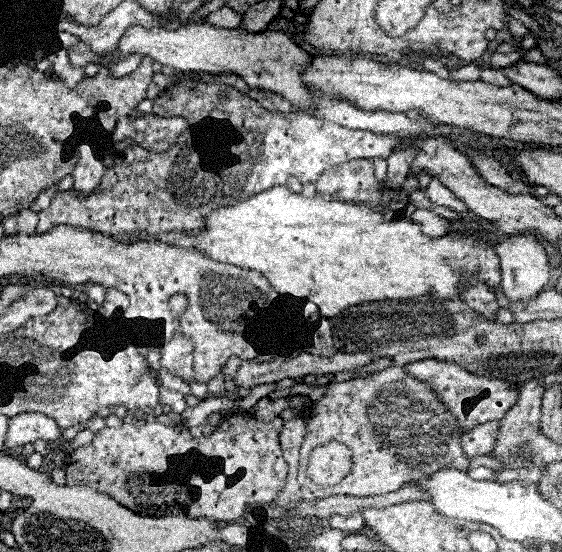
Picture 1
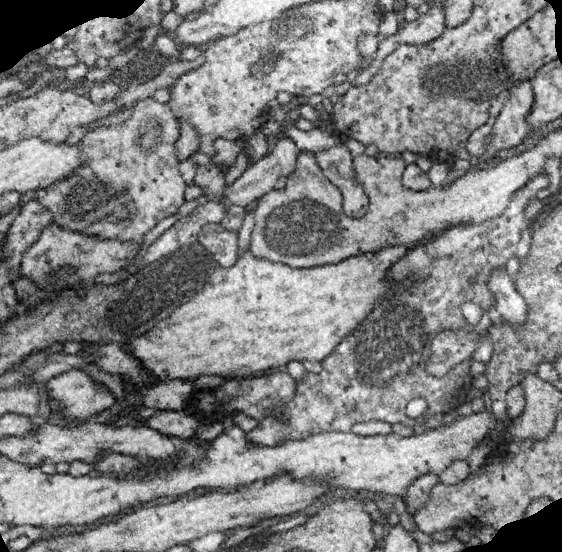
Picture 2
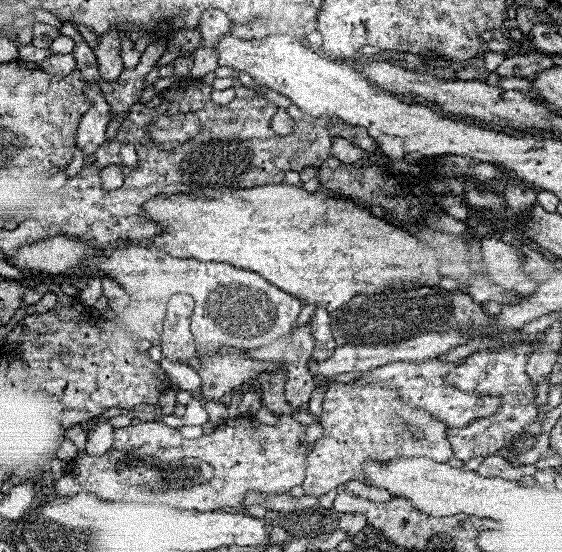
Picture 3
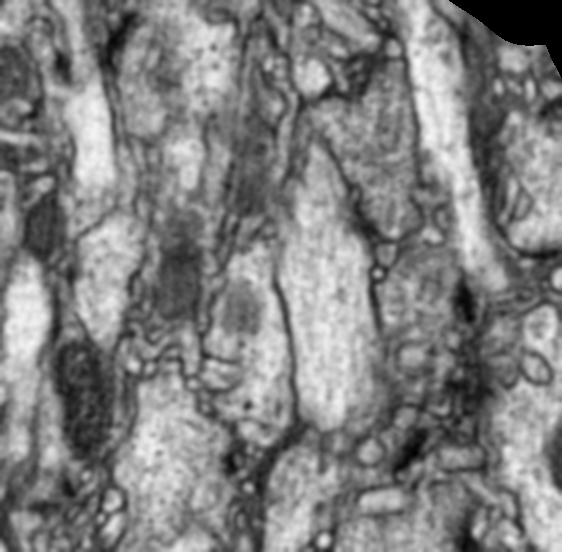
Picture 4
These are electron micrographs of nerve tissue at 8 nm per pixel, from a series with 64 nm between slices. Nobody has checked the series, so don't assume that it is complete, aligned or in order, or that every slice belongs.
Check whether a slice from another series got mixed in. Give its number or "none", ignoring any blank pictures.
none

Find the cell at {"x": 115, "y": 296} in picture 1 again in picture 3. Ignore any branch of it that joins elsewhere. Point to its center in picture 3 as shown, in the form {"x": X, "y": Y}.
{"x": 117, "y": 300}

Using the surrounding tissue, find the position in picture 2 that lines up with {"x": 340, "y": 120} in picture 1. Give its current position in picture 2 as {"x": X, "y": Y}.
{"x": 300, "y": 442}

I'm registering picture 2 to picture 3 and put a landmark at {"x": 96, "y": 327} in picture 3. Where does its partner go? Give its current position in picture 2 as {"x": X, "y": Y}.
{"x": 419, "y": 145}

